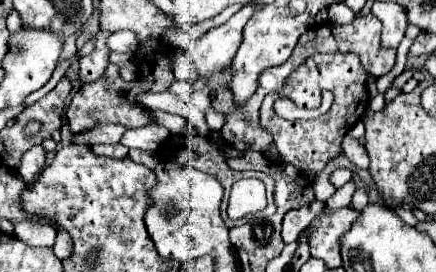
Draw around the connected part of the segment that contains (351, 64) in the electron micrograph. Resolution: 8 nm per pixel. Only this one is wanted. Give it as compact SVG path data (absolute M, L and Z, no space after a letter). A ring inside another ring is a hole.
M337 52L337 54L313 54L309 60L305 60L289 78L287 84L283 86L281 92L269 94L263 100L261 106L261 128L267 130L273 136L273 144L281 158L289 164L293 164L299 170L313 170L321 172L329 164L329 160L337 158L343 154L341 142L347 134L347 126L351 128L363 112L367 110L369 94L367 94L367 72L363 70L359 56L353 52ZM331 90L335 94L331 110L321 116L319 120L307 120L307 122L289 122L279 118L273 112L273 102L279 98L289 98L295 104L319 104L321 102L321 92Z

